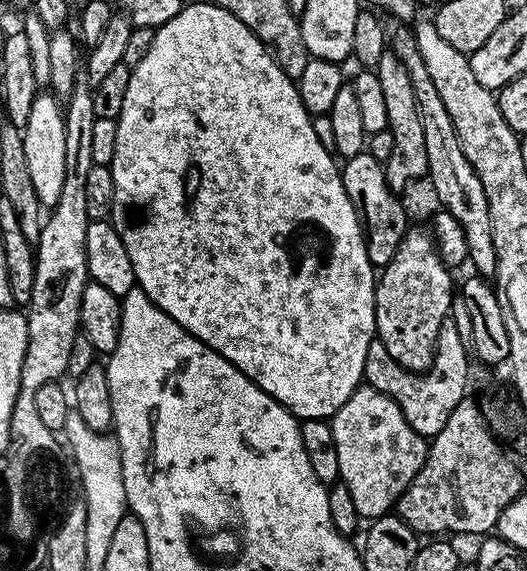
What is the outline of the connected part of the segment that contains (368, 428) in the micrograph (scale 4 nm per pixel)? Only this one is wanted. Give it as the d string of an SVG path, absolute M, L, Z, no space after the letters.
M360 385L349 397L349 401L345 401L345 405L335 411L329 422L333 429L333 445L337 445L339 477L352 495L357 513L360 517L388 514L427 460L428 440L408 425L405 413L401 413L399 406L388 395L366 385Z

